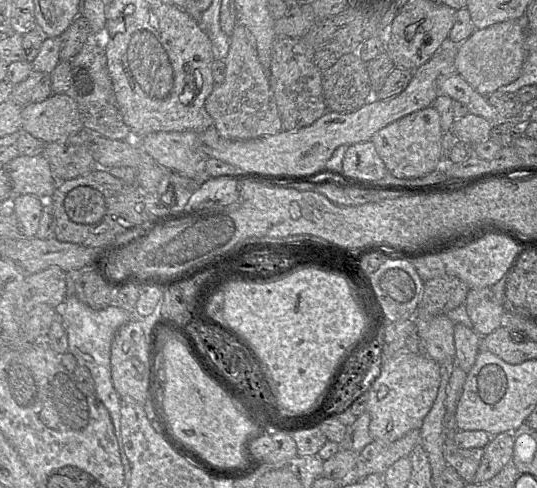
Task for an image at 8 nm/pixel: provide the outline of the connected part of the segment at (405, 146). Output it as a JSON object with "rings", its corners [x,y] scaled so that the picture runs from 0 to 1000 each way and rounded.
{"rings":[[[804,217],[760,234],[702,268],[689,285],[724,357],[736,365],[780,365],[825,336],[823,283],[816,230]]]}

